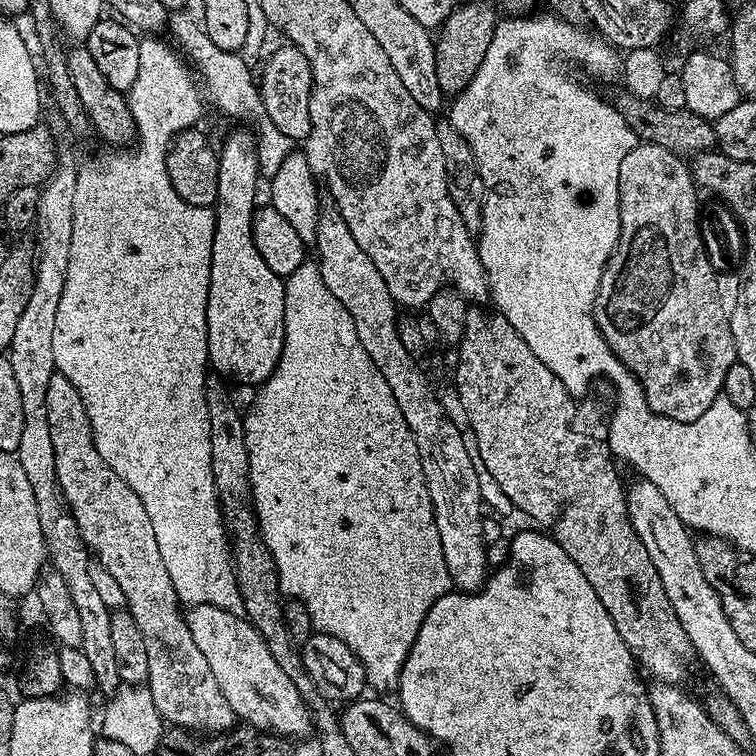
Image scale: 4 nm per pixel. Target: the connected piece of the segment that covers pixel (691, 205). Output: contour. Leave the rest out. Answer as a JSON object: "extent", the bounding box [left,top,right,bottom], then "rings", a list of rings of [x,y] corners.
{"extent":[594,142,730,424],"rings":[[[640,142],[637,143],[634,150],[630,150],[630,154],[626,154],[626,158],[622,158],[622,166],[618,166],[620,233],[618,242],[602,270],[602,278],[598,282],[598,294],[594,298],[594,318],[600,336],[606,338],[613,354],[636,376],[636,381],[642,386],[650,410],[658,413],[659,416],[665,416],[683,424],[697,420],[701,414],[700,407],[713,404],[722,395],[726,382],[726,370],[730,363],[730,333],[728,330],[730,312],[729,309],[720,305],[720,300],[716,300],[718,278],[714,278],[712,268],[708,268],[708,260],[705,259],[704,235],[700,233],[702,200],[696,197],[696,192],[698,193],[698,185],[692,175],[691,167],[681,157],[674,155],[662,146]]]}

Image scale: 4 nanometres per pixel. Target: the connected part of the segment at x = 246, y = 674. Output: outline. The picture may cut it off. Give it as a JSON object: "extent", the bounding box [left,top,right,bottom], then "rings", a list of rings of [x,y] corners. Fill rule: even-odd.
{"extent":[184,604,312,738],"rings":[[[194,604],[184,612],[190,638],[194,638],[194,646],[202,650],[206,663],[210,665],[210,674],[214,674],[214,682],[218,682],[218,690],[222,690],[237,717],[245,720],[245,725],[252,724],[248,726],[253,729],[289,738],[311,733],[312,714],[304,703],[304,697],[295,688],[295,682],[274,662],[266,642],[251,621],[236,614],[209,604]]]}

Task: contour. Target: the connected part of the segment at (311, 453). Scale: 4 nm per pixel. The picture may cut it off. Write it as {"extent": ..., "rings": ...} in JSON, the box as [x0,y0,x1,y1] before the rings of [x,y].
{"extent":[243,262,453,694],"rings":[[[305,262],[302,266],[298,266],[298,270],[294,270],[294,274],[296,276],[296,312],[284,312],[284,345],[282,346],[280,361],[274,372],[270,374],[268,380],[259,385],[257,392],[260,393],[257,394],[256,401],[252,404],[252,409],[246,412],[246,415],[243,417],[245,444],[249,452],[249,486],[251,488],[252,507],[255,508],[260,537],[264,540],[265,546],[268,548],[270,555],[272,555],[274,563],[276,563],[276,573],[279,576],[279,591],[285,597],[302,602],[302,606],[306,606],[310,622],[316,632],[325,632],[342,642],[346,642],[346,646],[350,646],[350,650],[354,650],[354,654],[360,659],[362,676],[365,676],[380,691],[377,693],[384,694],[387,688],[395,689],[399,685],[400,671],[404,665],[404,659],[408,656],[410,646],[414,642],[414,638],[418,634],[418,630],[422,626],[430,606],[434,606],[434,602],[438,598],[445,596],[453,587],[452,575],[446,570],[446,558],[442,558],[442,538],[438,538],[438,526],[434,522],[434,510],[430,502],[428,483],[422,474],[422,458],[418,454],[418,446],[414,446],[414,438],[410,434],[410,426],[406,426],[406,418],[402,418],[402,410],[398,410],[398,402],[394,402],[394,394],[390,390],[390,386],[386,386],[386,378],[382,378],[382,370],[378,370],[378,366],[374,366],[370,354],[366,354],[366,350],[362,350],[362,342],[358,342],[358,330],[354,330],[354,318],[350,318],[346,306],[342,306],[342,302],[338,302],[338,298],[334,298],[334,294],[330,294],[326,282],[322,282],[319,264]]]}

